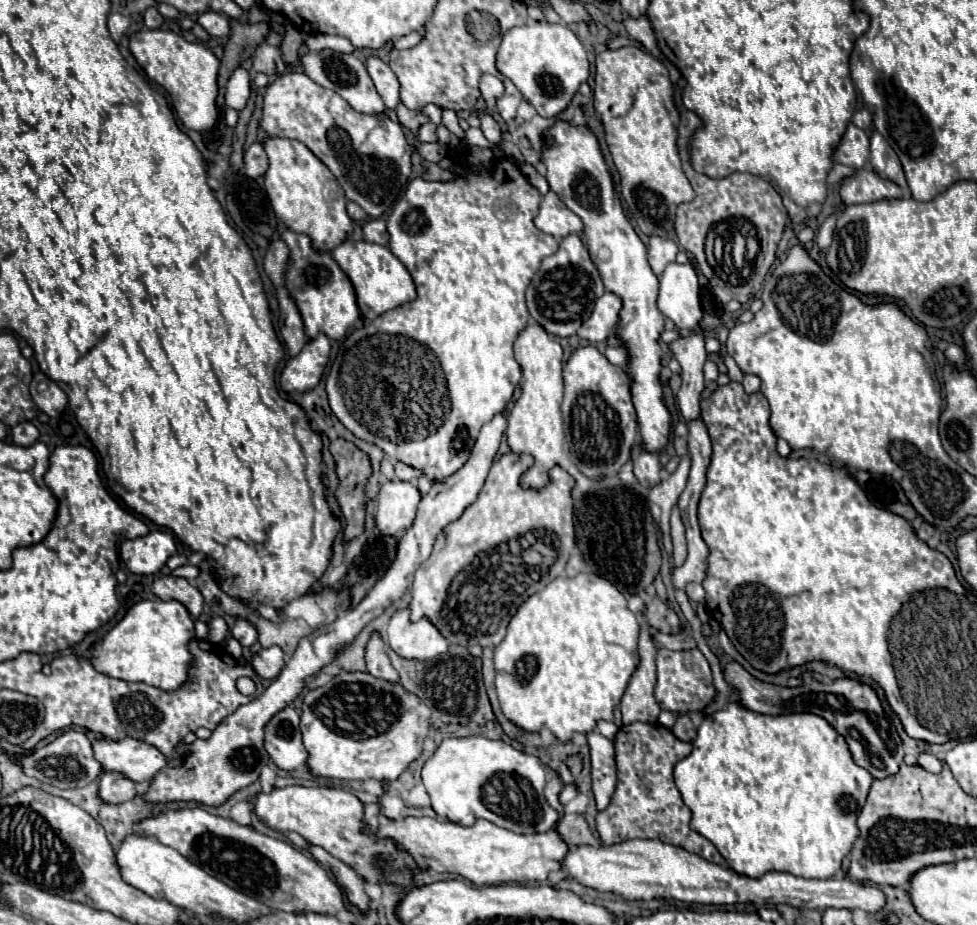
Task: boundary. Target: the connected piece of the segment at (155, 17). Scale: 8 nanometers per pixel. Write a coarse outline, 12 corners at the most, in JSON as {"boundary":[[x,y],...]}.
{"boundary":[[147,8],[145,26],[159,28],[163,24],[163,16],[157,8]]}

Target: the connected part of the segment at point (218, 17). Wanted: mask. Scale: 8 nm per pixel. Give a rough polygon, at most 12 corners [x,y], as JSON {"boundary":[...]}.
{"boundary":[[203,12],[197,22],[211,36],[227,36],[229,20],[217,12]]}

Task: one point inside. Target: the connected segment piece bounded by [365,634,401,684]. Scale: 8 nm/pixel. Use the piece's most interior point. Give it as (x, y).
(378, 664)

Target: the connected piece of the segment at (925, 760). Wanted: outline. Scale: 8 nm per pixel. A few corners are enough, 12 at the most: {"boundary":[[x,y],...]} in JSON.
{"boundary":[[929,752],[919,754],[917,764],[927,772],[941,772],[945,762]]}

